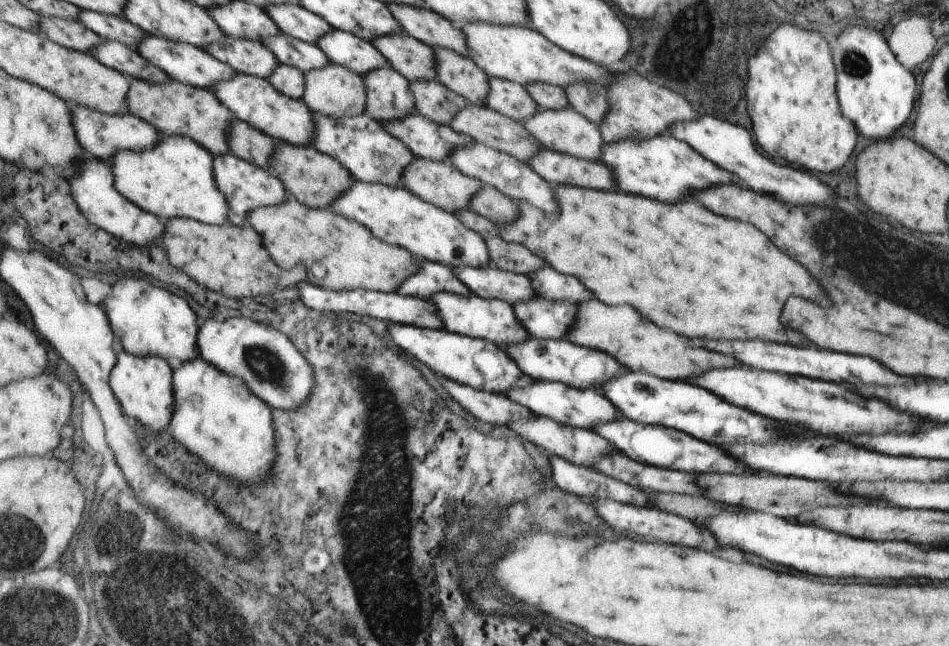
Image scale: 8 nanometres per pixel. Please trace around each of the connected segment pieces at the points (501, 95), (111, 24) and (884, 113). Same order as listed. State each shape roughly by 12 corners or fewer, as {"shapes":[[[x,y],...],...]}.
{"shapes":[[[490,78],[485,104],[521,123],[538,112],[525,85]],[[84,10],[79,21],[134,50],[148,38],[126,16]],[[882,32],[836,37],[840,106],[862,136],[886,140],[918,84]]]}

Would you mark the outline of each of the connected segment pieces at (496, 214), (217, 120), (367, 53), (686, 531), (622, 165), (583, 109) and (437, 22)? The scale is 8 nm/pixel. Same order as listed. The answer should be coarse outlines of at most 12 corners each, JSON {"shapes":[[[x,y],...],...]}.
{"shapes":[[[484,184],[469,209],[498,226],[520,216],[516,201]],[[132,78],[129,111],[164,136],[232,153],[236,114],[215,92]],[[332,30],[319,45],[362,76],[389,66],[371,42]],[[592,506],[617,534],[714,550],[708,526],[658,507]],[[670,133],[604,143],[618,188],[662,202],[733,183]],[[576,82],[565,90],[570,107],[598,126],[612,99],[607,87]],[[387,4],[403,31],[468,57],[462,26],[428,8]]]}

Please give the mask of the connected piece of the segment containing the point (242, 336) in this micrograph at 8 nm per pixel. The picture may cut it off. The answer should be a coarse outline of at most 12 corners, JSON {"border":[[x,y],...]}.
{"border":[[209,319],[201,355],[273,410],[312,398],[314,368],[284,332]]}

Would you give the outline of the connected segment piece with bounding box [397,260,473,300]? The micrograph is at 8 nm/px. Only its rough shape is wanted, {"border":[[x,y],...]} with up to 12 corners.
{"border":[[418,261],[398,294],[431,299],[472,296],[456,270]]}

